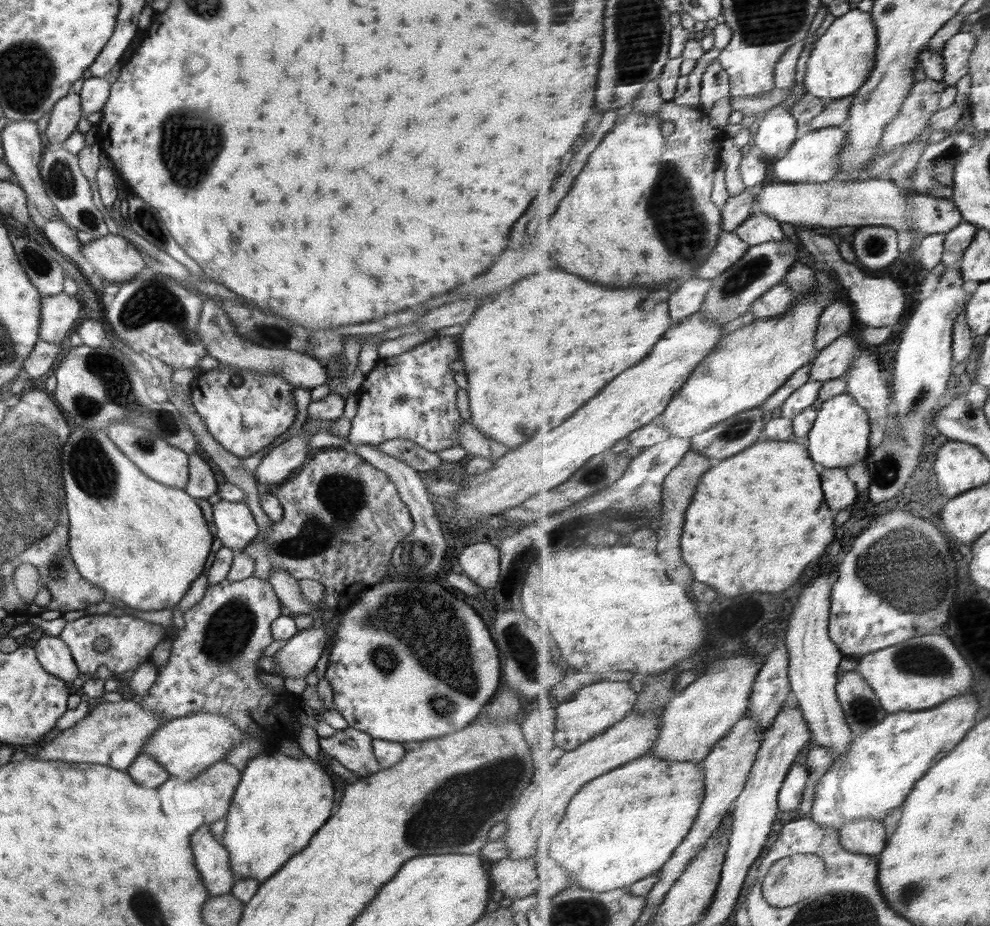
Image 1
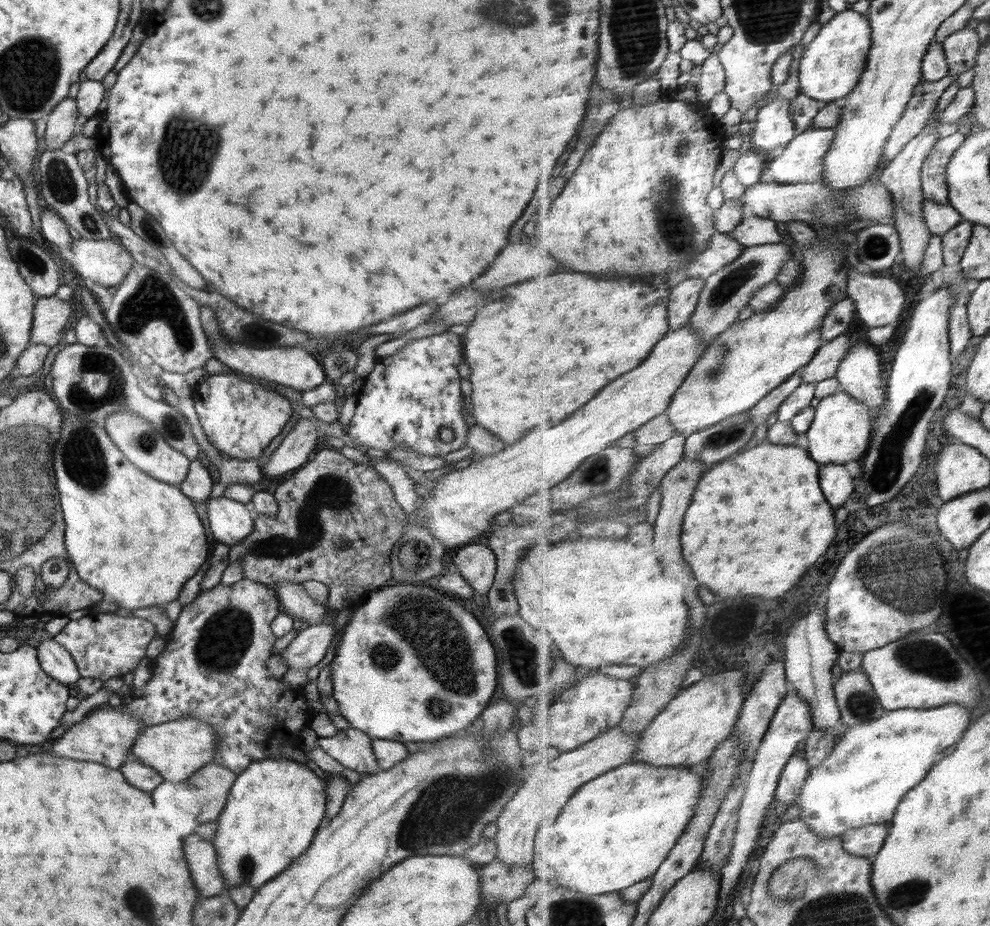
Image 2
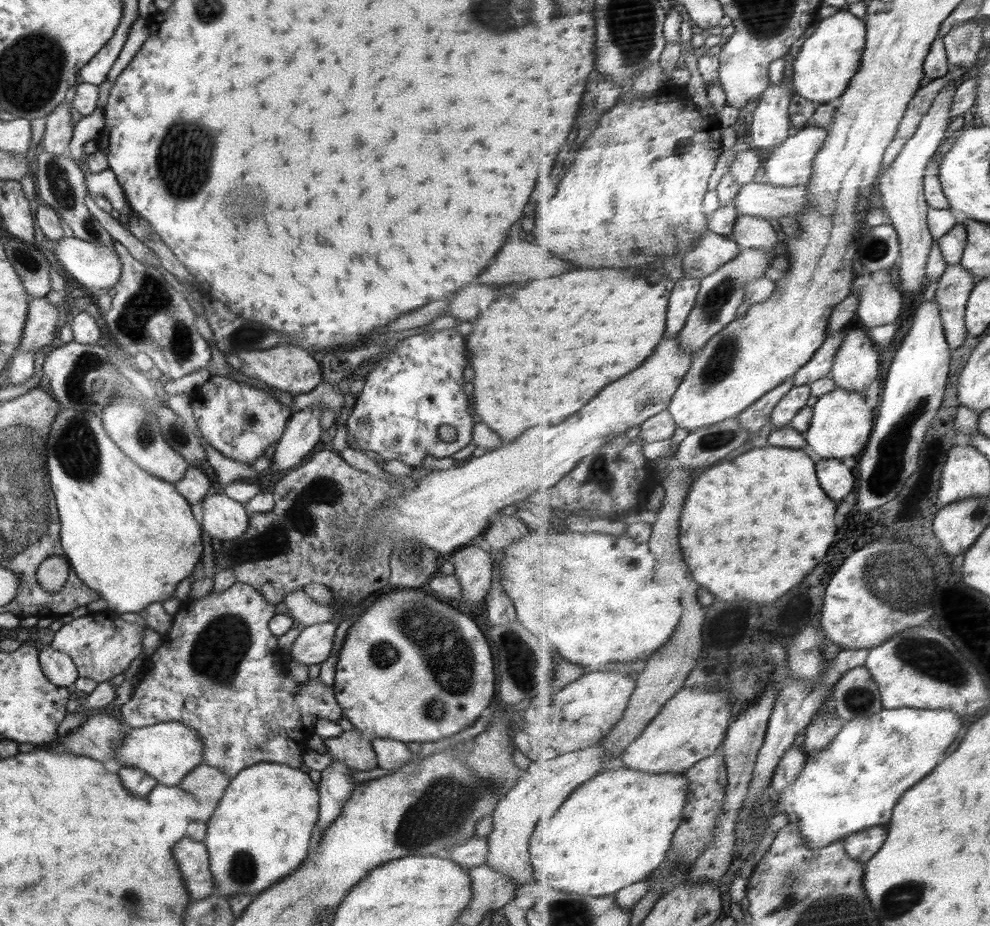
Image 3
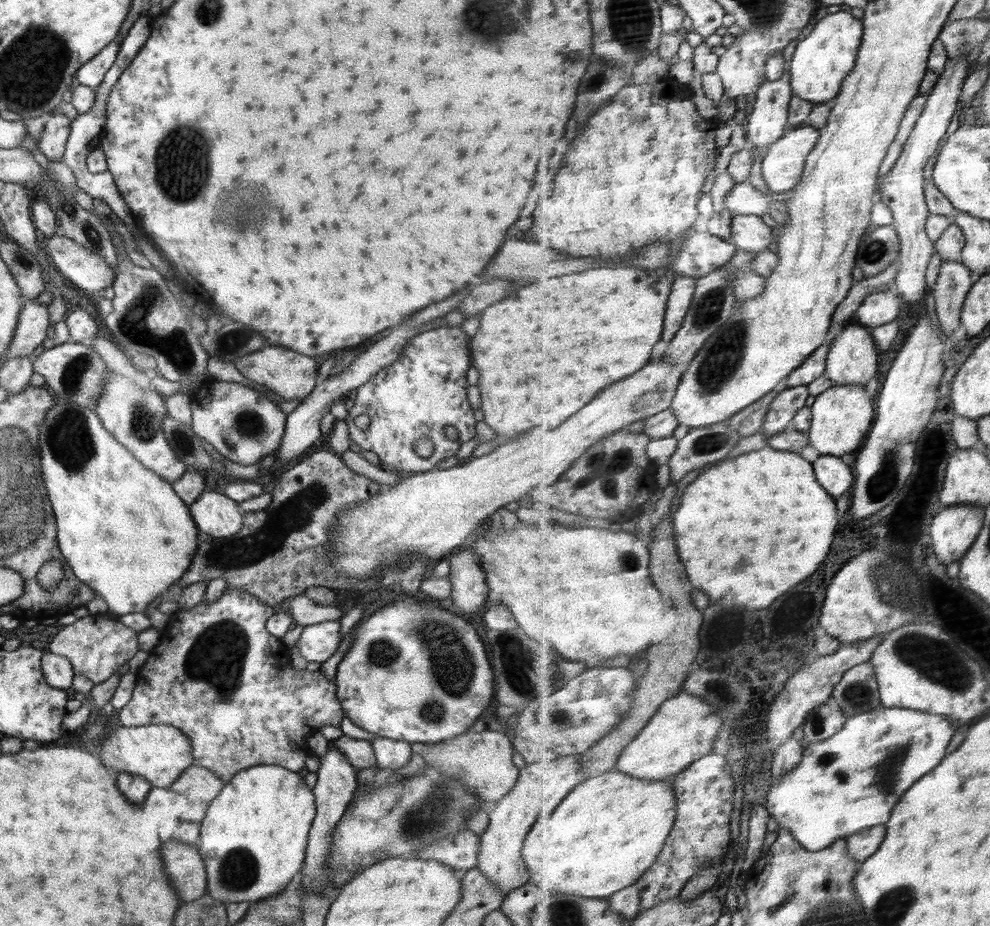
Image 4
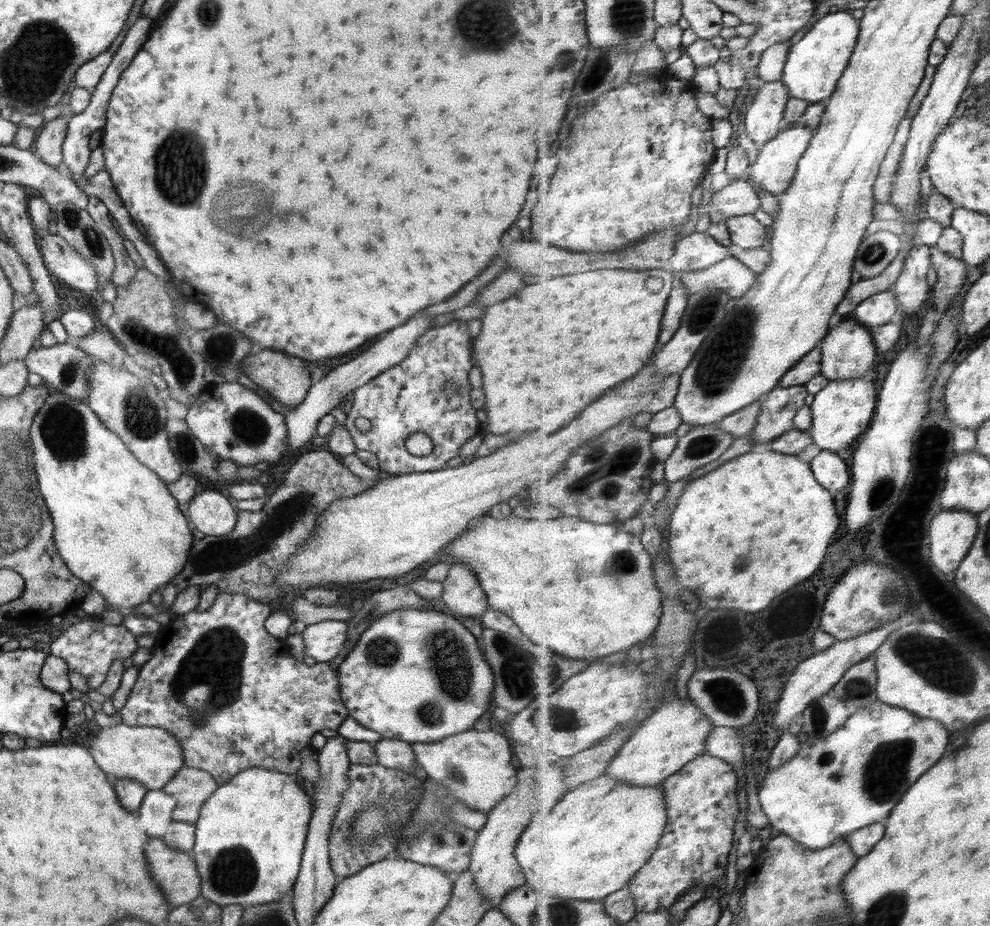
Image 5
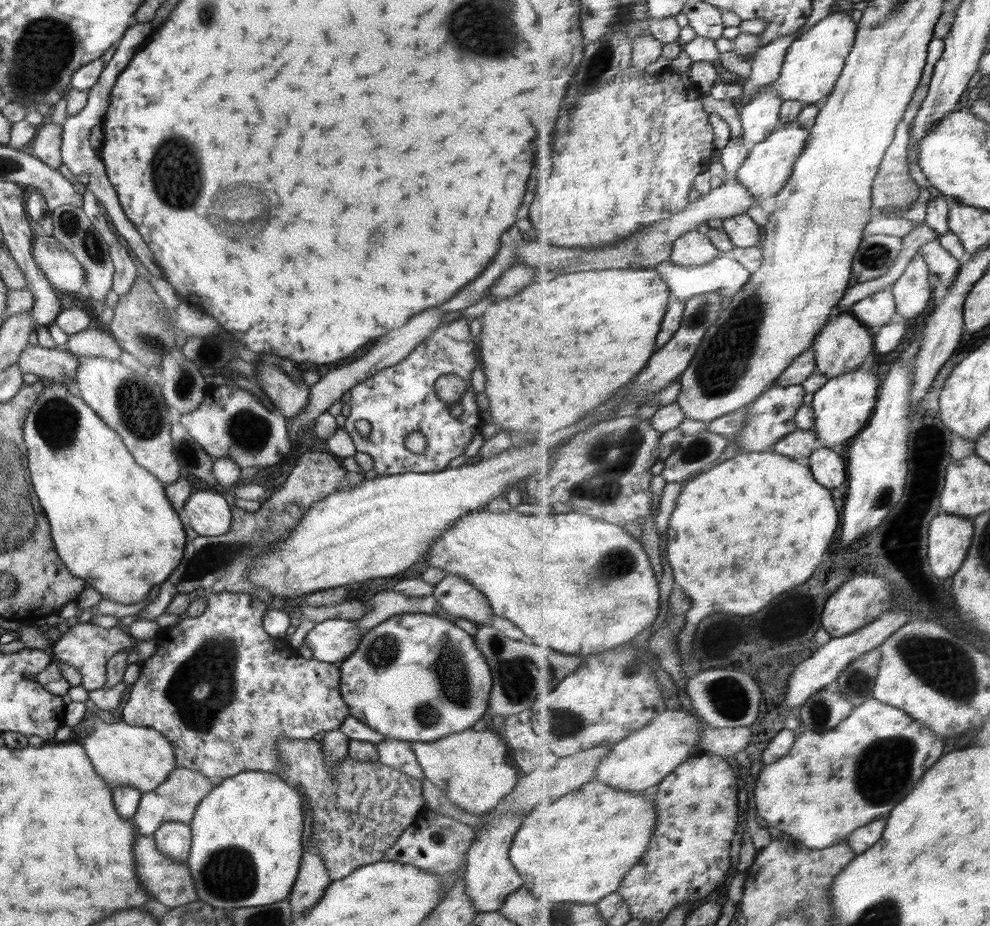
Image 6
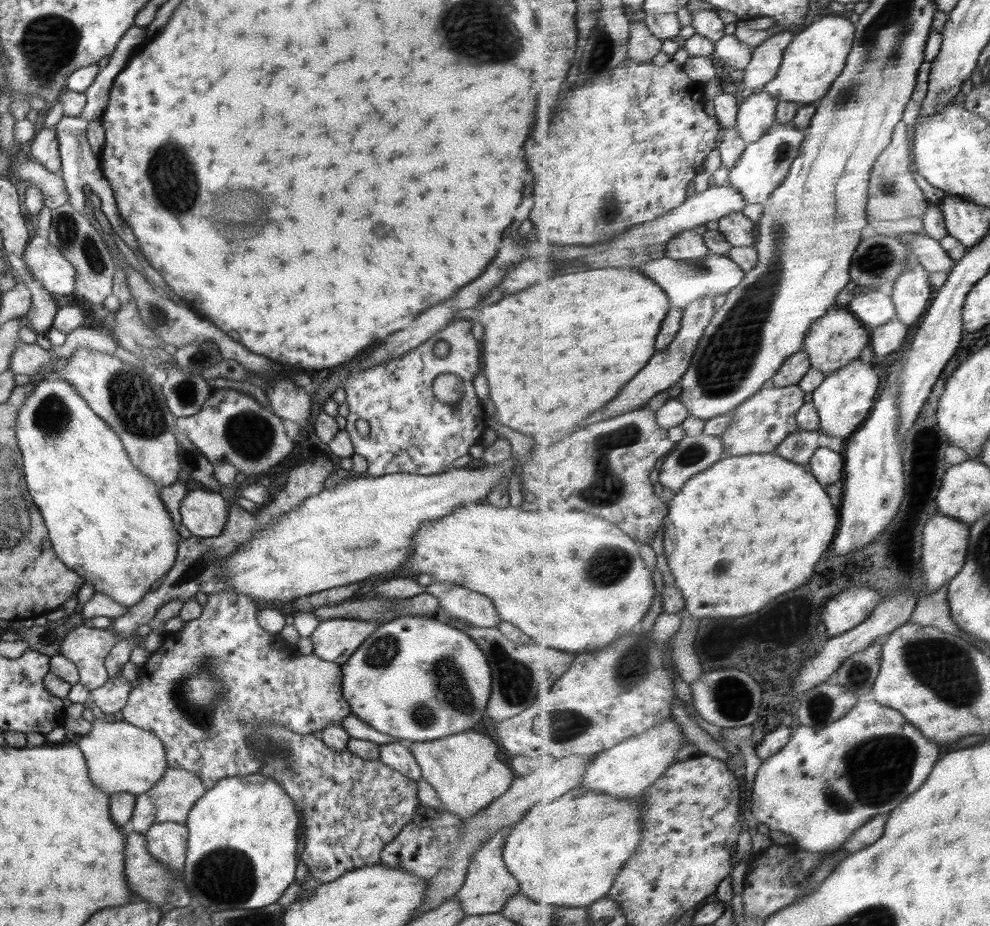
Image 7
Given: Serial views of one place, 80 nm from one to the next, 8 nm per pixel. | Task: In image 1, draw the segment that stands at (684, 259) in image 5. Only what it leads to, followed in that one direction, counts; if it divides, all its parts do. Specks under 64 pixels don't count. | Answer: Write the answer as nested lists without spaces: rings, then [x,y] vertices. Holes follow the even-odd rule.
[[[724,231],[716,250],[712,252],[708,262],[698,269],[696,276],[704,279],[716,279],[722,276],[747,256],[750,247],[751,244],[742,240],[735,231]]]

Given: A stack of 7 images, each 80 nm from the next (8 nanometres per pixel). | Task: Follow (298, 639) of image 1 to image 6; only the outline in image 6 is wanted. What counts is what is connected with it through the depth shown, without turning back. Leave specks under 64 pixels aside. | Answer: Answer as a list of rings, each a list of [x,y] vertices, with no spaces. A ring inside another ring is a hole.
[[[328,619],[316,623],[308,631],[305,643],[314,658],[322,662],[343,661],[358,648],[360,639],[368,631],[360,631],[354,622],[342,619]]]

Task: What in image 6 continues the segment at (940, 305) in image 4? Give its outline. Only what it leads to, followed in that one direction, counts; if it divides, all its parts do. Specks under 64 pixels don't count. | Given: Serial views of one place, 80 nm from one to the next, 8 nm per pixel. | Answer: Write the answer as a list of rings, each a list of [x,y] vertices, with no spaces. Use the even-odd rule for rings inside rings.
[[[941,239],[933,240],[920,250],[931,266],[931,272],[941,274],[943,280],[934,290],[934,302],[940,306],[946,300],[950,289],[959,277],[963,262],[956,258],[942,243]]]

